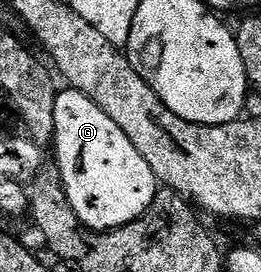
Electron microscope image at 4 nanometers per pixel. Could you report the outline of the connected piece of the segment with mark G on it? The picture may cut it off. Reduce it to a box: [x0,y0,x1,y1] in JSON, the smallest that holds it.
[52,87,160,231]

